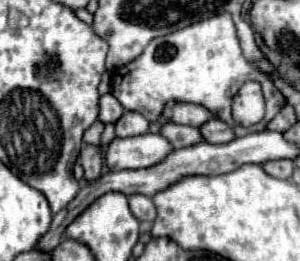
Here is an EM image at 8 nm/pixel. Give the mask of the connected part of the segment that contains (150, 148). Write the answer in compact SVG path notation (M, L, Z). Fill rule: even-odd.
M145 133L143 137L113 139L107 149L107 165L111 171L121 169L149 169L161 163L173 151L171 143L163 135Z

